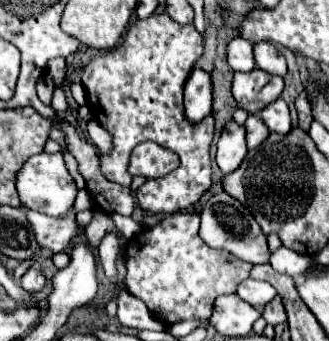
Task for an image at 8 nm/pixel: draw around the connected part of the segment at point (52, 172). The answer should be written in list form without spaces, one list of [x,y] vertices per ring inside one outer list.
[[[47,152],[31,156],[23,164],[21,172],[17,174],[17,190],[25,208],[47,214],[47,216],[55,216],[55,218],[65,216],[71,210],[77,196],[77,186],[65,166],[63,154],[47,154]]]

